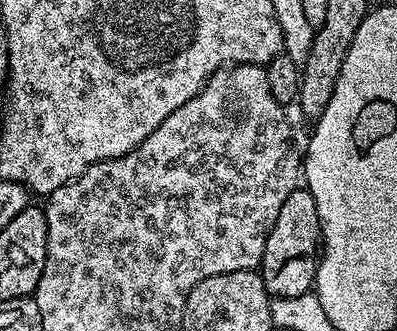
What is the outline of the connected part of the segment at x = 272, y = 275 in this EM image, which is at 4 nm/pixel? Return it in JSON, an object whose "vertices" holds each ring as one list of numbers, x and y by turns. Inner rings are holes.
{"vertices":[[298,187,286,195,286,203,282,203,278,219,274,219,270,235,266,235,266,251,262,251,258,272,269,297,293,297,313,292,321,249,318,203,314,203,314,195,308,188]]}

